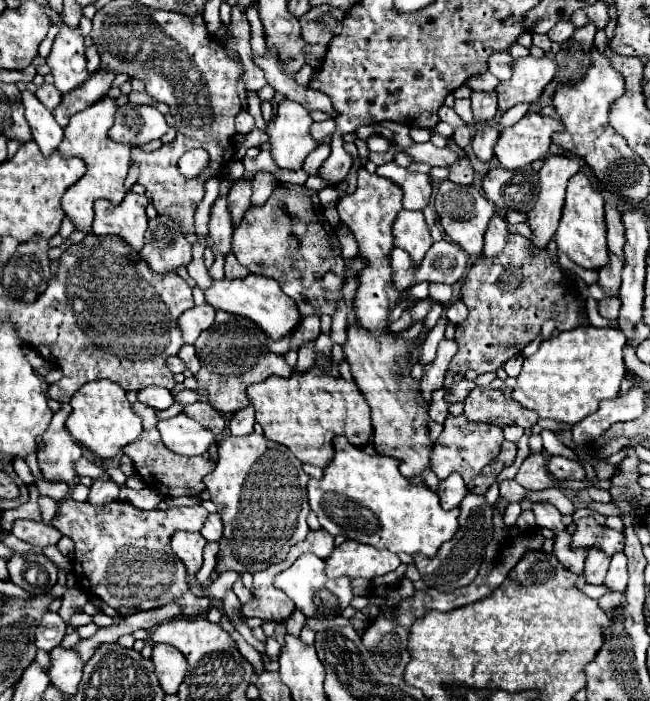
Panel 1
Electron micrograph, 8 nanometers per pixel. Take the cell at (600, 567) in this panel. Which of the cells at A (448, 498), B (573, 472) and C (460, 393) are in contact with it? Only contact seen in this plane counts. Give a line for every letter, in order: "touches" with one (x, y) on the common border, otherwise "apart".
A: apart
B: apart
C: apart

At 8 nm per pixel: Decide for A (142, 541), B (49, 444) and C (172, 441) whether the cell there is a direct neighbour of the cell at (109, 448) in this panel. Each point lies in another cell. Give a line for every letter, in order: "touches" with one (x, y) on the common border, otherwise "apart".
A: apart
B: touches (67, 428)
C: apart

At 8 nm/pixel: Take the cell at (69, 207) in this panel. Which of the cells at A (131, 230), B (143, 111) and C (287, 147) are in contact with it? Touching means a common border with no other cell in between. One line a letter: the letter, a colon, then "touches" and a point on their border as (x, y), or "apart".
A: touches (106, 200)
B: touches (110, 128)
C: apart

